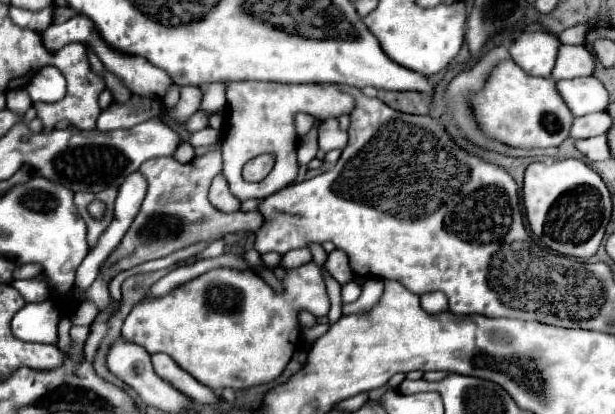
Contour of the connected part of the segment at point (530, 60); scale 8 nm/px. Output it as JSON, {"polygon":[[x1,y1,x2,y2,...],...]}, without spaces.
{"polygon":[[523,32,509,48,513,62,533,76,551,76,559,52,559,38,547,32]]}

